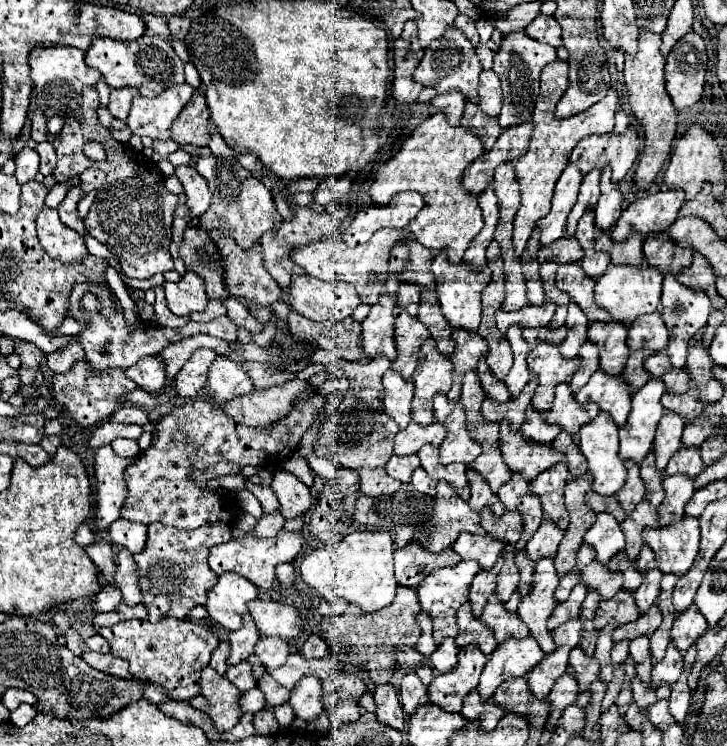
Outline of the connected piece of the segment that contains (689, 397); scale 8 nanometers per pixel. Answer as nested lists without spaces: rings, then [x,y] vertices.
[[[689,390],[685,394],[663,394],[661,396],[661,404],[665,406],[667,412],[673,412],[673,414],[679,414],[683,416],[689,424],[693,418],[697,418],[697,414],[701,414],[703,410],[703,404],[697,400],[697,390]]]

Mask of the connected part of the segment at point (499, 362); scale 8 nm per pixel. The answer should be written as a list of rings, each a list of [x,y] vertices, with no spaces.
[[[493,338],[489,340],[489,354],[487,354],[487,364],[489,370],[497,380],[505,380],[505,376],[511,370],[513,364],[513,354],[509,350],[509,342],[505,338]]]

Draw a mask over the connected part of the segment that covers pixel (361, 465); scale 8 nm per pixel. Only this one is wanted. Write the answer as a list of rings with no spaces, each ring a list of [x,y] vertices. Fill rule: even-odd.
[[[387,372],[379,374],[379,390],[365,390],[365,388],[357,388],[352,392],[352,410],[371,411],[371,412],[339,412],[335,416],[329,416],[327,422],[319,428],[317,440],[313,442],[313,454],[315,456],[325,456],[329,460],[337,460],[343,466],[351,466],[351,470],[355,470],[359,474],[359,488],[365,496],[377,498],[377,496],[389,496],[395,490],[401,488],[399,480],[393,480],[387,476],[385,472],[385,464],[393,454],[393,438],[399,432],[399,426],[393,418],[389,418],[387,414],[381,414],[384,406],[381,399],[375,397],[370,398],[369,392],[385,392],[383,388],[383,376]]]

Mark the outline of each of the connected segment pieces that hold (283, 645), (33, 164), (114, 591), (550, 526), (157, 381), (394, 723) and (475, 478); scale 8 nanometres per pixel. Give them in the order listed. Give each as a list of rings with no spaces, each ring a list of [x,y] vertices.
[[[259,638],[255,644],[255,656],[267,668],[279,668],[287,662],[289,644],[281,638]]]
[[[23,148],[21,152],[15,154],[15,178],[19,184],[25,184],[29,180],[35,178],[35,174],[39,172],[39,154],[31,148]]]
[[[107,584],[107,588],[103,588],[97,596],[93,596],[93,602],[87,604],[87,610],[111,612],[113,606],[117,606],[119,602],[121,602],[121,590],[113,584]]]
[[[543,522],[525,546],[529,560],[537,562],[541,558],[555,558],[561,538],[563,538],[563,530],[559,530],[553,522]]]
[[[157,356],[141,358],[141,362],[137,362],[137,366],[131,366],[129,370],[125,370],[125,374],[129,380],[133,380],[139,388],[143,388],[149,394],[159,392],[167,382],[165,364]]]
[[[381,684],[375,688],[375,714],[377,714],[377,720],[385,726],[391,726],[395,730],[403,730],[405,728],[405,714],[401,710],[401,704],[399,704],[399,696],[397,696],[397,690],[391,686],[391,684]]]
[[[467,470],[467,480],[471,484],[471,500],[469,506],[477,512],[481,512],[483,508],[493,508],[497,510],[499,506],[499,498],[495,498],[495,494],[489,490],[489,486],[485,486],[485,480],[475,472],[475,470]]]

